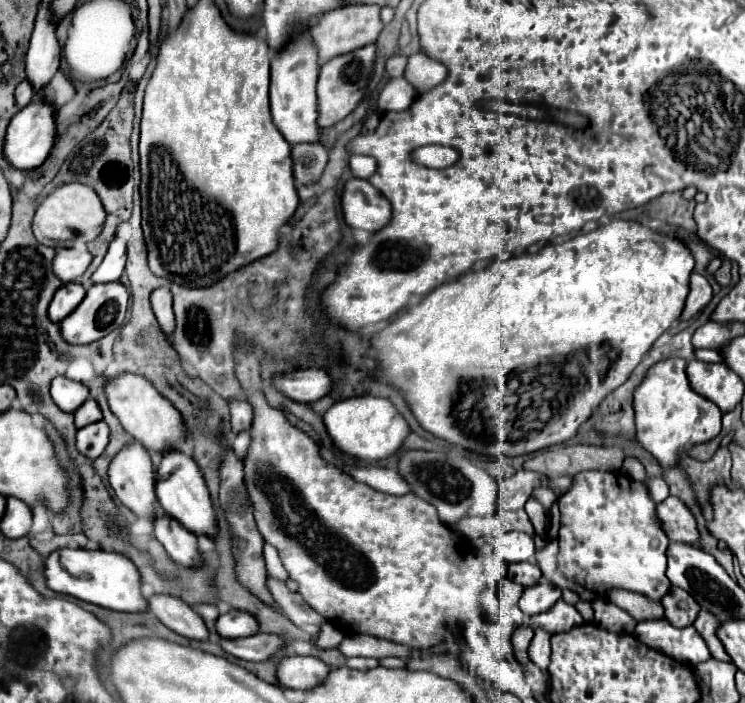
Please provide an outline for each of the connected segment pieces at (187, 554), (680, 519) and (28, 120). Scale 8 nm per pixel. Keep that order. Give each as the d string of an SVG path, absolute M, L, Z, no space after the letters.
M170 516L156 518L154 536L176 564L184 568L200 568L202 556L198 550L198 538L186 528L178 526L174 518Z
M668 496L664 502L660 502L658 516L662 516L662 524L672 542L684 542L692 546L700 544L696 518L680 498Z
M44 100L40 102L32 102L26 108L22 108L12 122L8 124L6 130L6 138L4 138L4 158L12 168L18 170L34 170L38 166L42 166L42 162L48 158L52 144L54 144L54 130L56 122L54 122L54 110L52 106L48 106Z

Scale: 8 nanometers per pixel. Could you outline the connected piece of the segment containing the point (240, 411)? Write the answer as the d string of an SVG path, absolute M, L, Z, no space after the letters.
M242 398L230 400L230 416L232 416L232 434L240 432L240 428L250 430L252 422L252 406Z

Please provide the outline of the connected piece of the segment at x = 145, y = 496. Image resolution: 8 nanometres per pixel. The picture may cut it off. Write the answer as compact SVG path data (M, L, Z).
M134 442L134 444L122 448L122 452L118 452L118 456L112 460L108 476L110 476L110 486L114 488L116 496L120 498L120 502L124 506L128 506L136 516L146 518L150 522L156 518L156 502L158 502L156 492L154 492L156 466L152 462L150 452L146 448L142 448L142 444Z

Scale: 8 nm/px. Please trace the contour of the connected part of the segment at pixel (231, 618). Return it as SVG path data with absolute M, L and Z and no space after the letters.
M230 610L216 620L216 632L224 640L236 640L244 636L252 636L258 632L258 622L254 616L248 616L242 610Z

